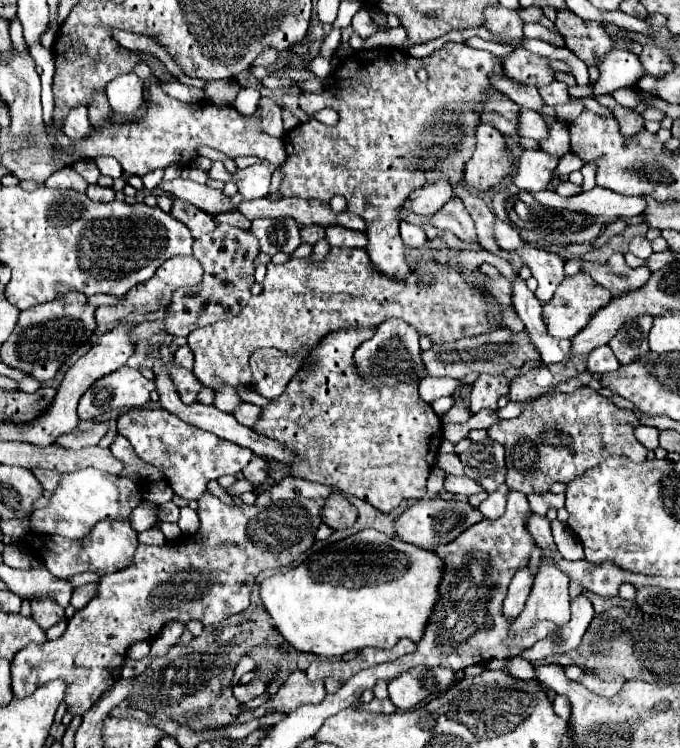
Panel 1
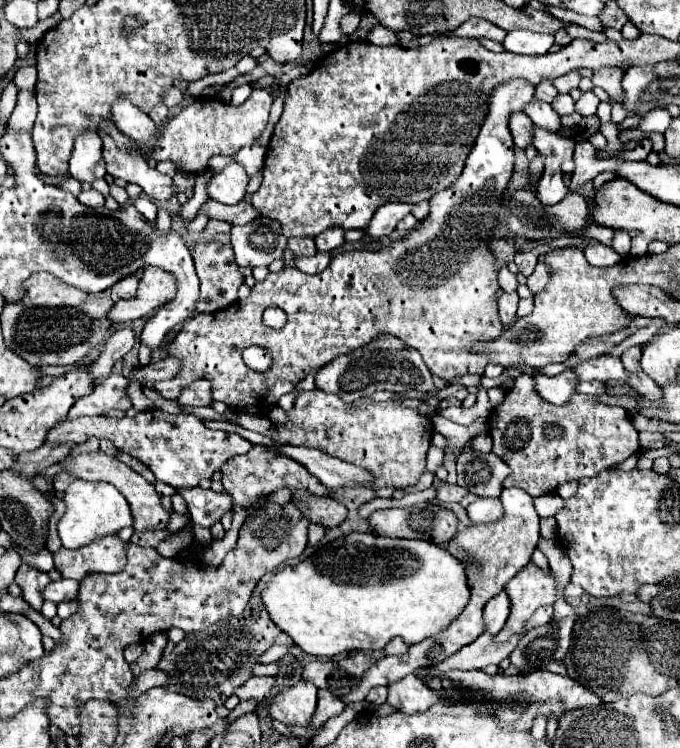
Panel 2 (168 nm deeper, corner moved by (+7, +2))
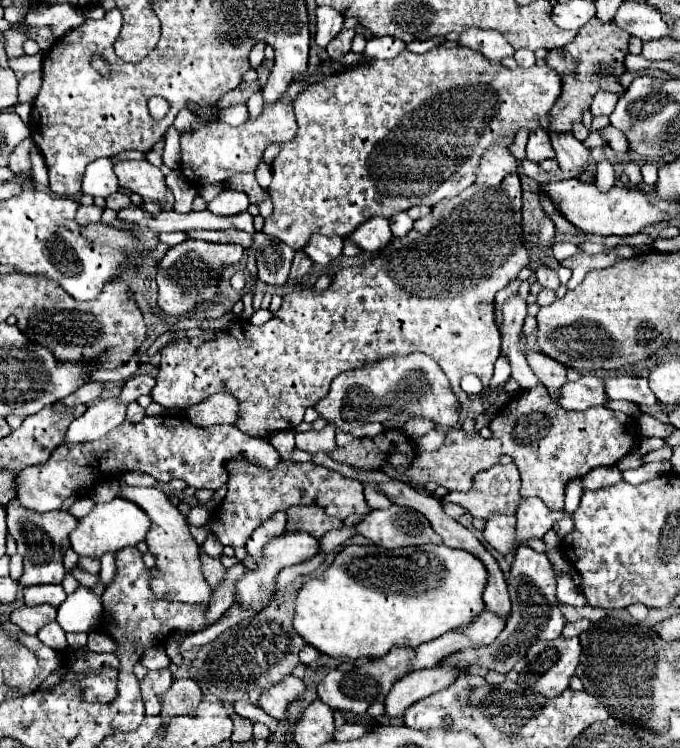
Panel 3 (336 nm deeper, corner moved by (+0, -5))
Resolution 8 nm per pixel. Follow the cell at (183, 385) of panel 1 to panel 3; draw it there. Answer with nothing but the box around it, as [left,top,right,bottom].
[186,392,240,428]

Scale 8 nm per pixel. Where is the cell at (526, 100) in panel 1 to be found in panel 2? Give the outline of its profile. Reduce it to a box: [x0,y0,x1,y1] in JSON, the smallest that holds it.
[523,99,561,131]

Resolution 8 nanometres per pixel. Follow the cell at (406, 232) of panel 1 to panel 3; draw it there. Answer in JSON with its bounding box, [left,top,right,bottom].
[390,212,414,238]

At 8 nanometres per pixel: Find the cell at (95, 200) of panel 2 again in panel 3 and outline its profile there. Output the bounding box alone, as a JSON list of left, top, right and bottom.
[76,204,102,224]

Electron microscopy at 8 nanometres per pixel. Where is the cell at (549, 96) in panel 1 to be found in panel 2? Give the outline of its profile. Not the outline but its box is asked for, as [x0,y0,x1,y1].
[553,95,573,115]

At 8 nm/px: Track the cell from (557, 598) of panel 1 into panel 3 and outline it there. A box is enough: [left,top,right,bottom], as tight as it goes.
[384,668,458,718]

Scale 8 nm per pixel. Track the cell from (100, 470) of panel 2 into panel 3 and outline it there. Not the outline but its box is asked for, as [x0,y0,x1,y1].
[120,486,212,606]

